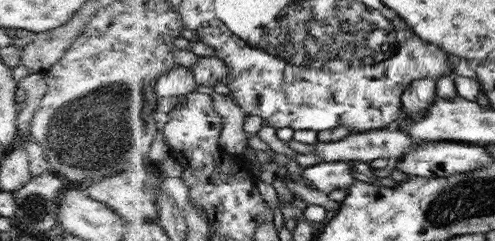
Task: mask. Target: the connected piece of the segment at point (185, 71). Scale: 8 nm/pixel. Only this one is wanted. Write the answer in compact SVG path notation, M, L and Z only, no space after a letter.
M178 66L156 82L156 93L168 105L176 97L188 96L198 89L198 81L191 68Z

